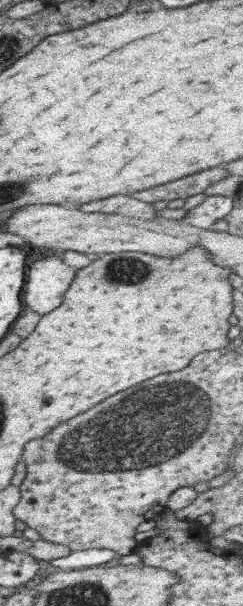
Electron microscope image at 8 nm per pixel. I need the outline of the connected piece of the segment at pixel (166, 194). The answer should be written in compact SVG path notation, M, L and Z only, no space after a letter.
M224 165L223 167L217 166L213 167L213 169L198 171L169 183L153 186L149 189L142 189L141 191L129 194L129 197L141 200L142 202L149 202L150 204L154 201L184 199L205 191L209 185L217 183L219 179L225 179L227 175Z

